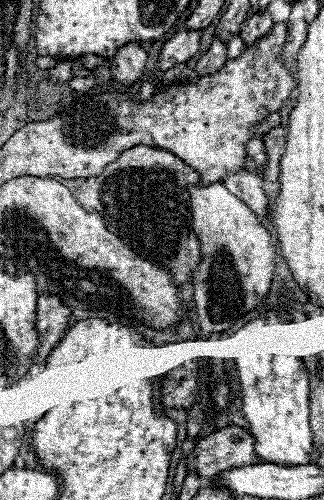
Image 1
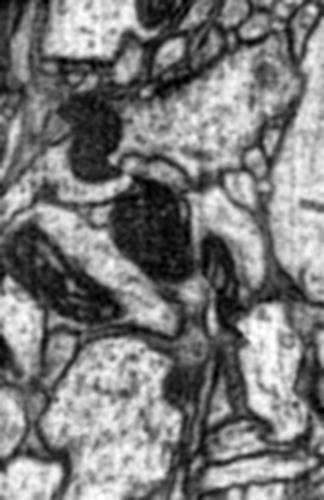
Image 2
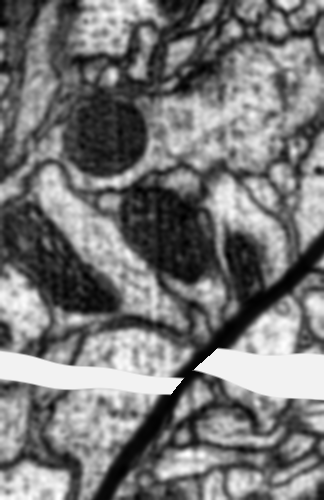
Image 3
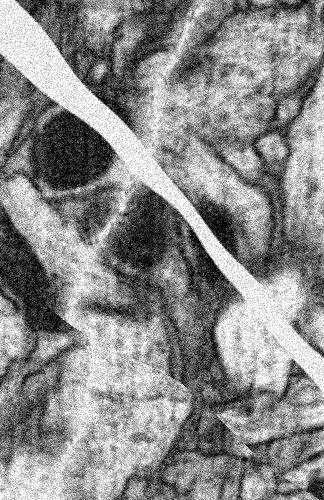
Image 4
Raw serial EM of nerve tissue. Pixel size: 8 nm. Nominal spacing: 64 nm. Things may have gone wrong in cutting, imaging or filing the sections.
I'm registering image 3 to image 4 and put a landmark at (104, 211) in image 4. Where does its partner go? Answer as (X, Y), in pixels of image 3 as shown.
(142, 201)

